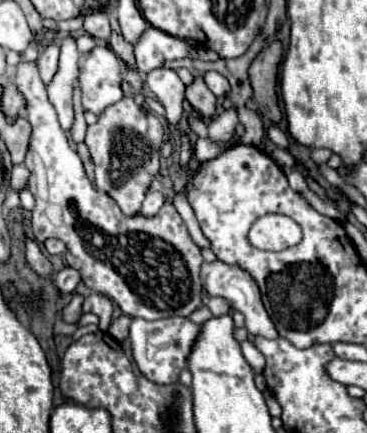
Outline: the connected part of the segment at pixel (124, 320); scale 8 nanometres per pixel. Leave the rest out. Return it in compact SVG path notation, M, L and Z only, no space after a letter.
M119 316L111 326L109 326L109 334L115 338L115 340L125 340L129 336L129 324L131 324L131 318L129 316Z

